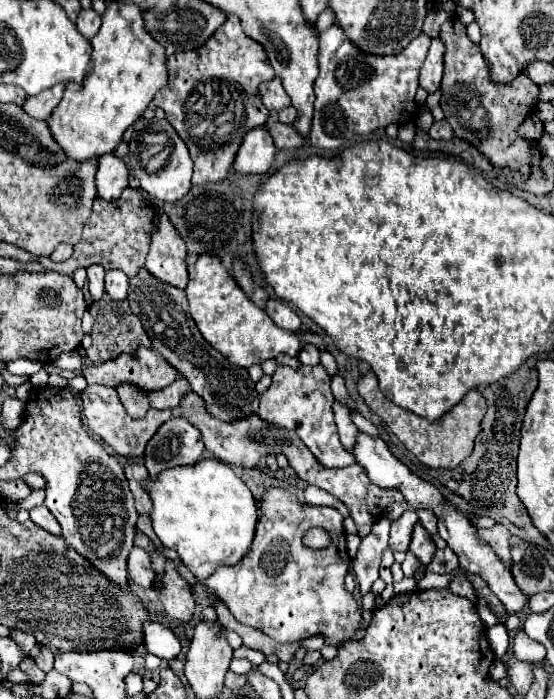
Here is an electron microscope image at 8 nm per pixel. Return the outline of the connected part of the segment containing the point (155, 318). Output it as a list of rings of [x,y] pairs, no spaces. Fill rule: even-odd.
[[[140,268],[138,274],[130,278],[128,304],[142,320],[142,326],[154,350],[184,378],[188,378],[192,390],[206,400],[210,414],[226,422],[256,414],[258,392],[254,390],[254,382],[250,380],[246,368],[232,366],[230,362],[226,362],[226,358],[218,354],[218,350],[212,350],[212,346],[202,338],[188,312],[184,290],[168,286],[166,282],[160,282],[156,276],[148,274],[146,268]]]

